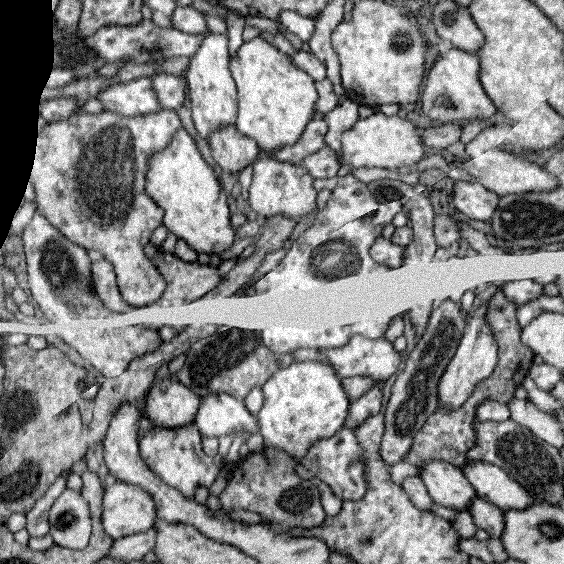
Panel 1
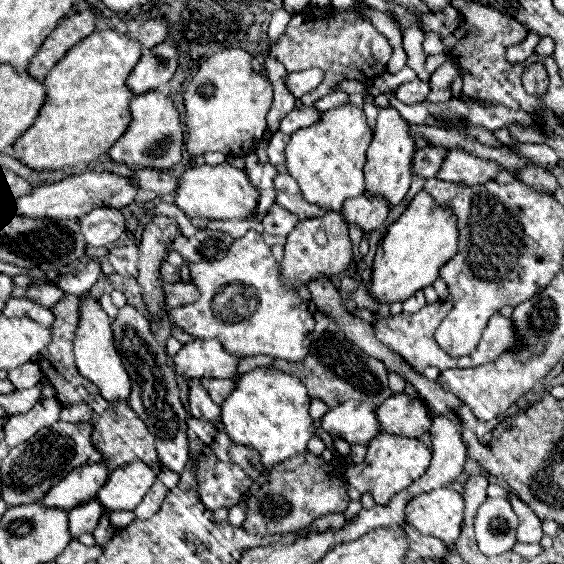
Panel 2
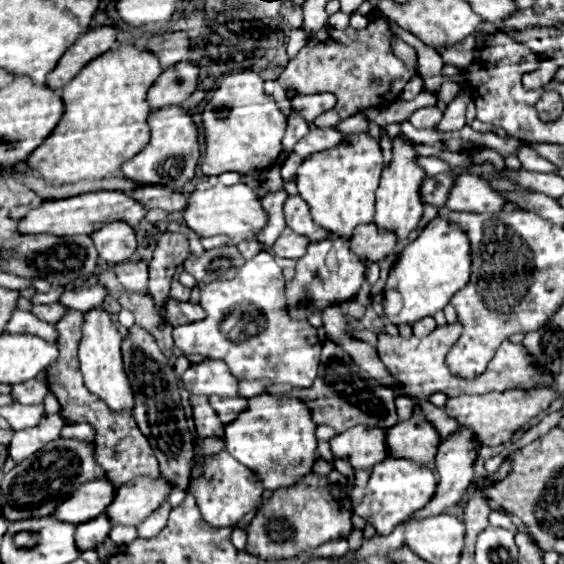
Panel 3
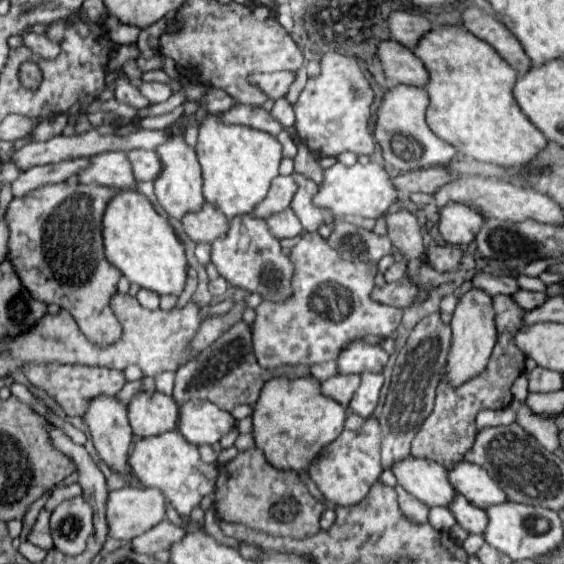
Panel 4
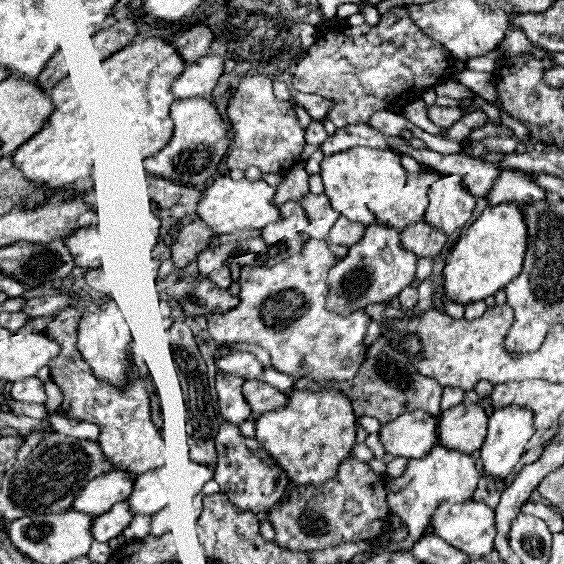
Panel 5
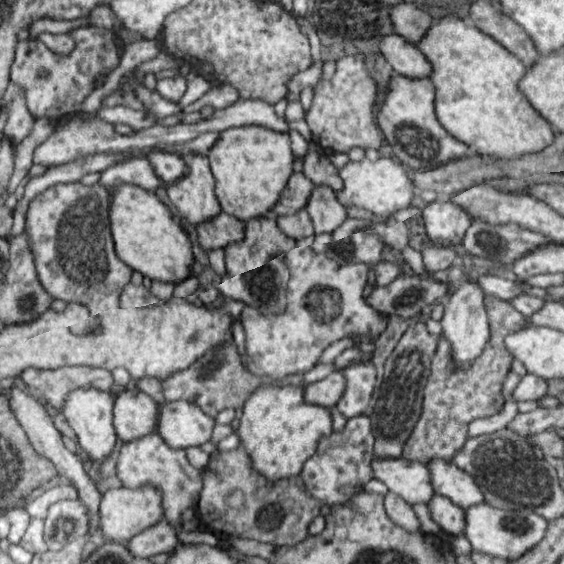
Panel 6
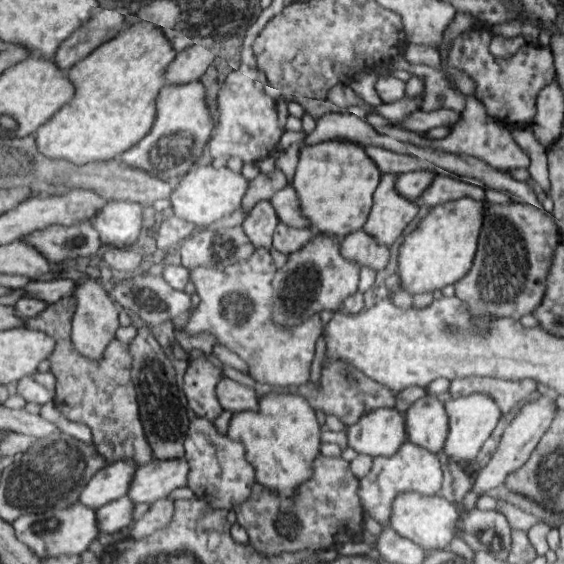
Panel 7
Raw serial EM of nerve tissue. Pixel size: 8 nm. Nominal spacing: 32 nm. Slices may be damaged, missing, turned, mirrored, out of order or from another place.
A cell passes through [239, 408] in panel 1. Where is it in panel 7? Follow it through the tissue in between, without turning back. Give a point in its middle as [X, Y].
[380, 432]

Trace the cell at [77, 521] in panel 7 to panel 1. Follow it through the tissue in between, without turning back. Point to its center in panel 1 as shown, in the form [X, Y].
[542, 538]

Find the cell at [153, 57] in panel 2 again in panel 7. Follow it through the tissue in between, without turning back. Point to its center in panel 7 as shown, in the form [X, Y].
[188, 67]

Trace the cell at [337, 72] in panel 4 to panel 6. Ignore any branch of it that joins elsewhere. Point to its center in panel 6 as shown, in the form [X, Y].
[341, 117]

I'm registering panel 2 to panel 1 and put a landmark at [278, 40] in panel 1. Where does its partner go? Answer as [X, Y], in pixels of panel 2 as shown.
[327, 99]

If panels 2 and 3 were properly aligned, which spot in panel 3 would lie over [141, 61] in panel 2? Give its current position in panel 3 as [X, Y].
[157, 79]

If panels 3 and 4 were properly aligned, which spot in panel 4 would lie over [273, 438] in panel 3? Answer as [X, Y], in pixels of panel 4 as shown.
[296, 417]

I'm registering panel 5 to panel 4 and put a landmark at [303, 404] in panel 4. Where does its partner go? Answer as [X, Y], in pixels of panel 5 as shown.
[301, 414]

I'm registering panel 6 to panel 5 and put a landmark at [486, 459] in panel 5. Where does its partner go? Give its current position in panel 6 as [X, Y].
[111, 446]

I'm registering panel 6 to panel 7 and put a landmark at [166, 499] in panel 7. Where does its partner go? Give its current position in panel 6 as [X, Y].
[390, 495]

